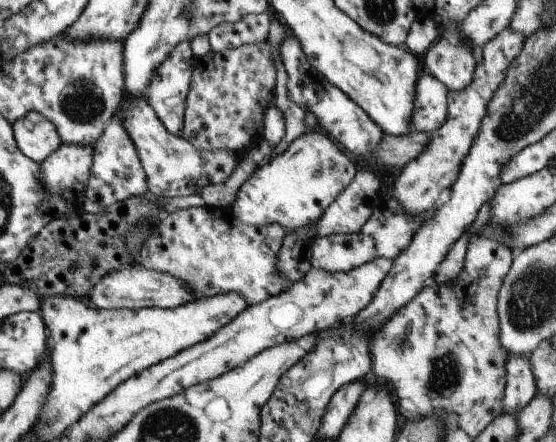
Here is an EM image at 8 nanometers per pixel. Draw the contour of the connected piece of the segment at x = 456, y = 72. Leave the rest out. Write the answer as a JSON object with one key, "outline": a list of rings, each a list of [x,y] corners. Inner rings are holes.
{"outline":[[[444,25],[440,38],[426,52],[424,64],[449,92],[460,93],[470,87],[477,66],[472,47],[466,45],[459,36],[459,25]]]}

